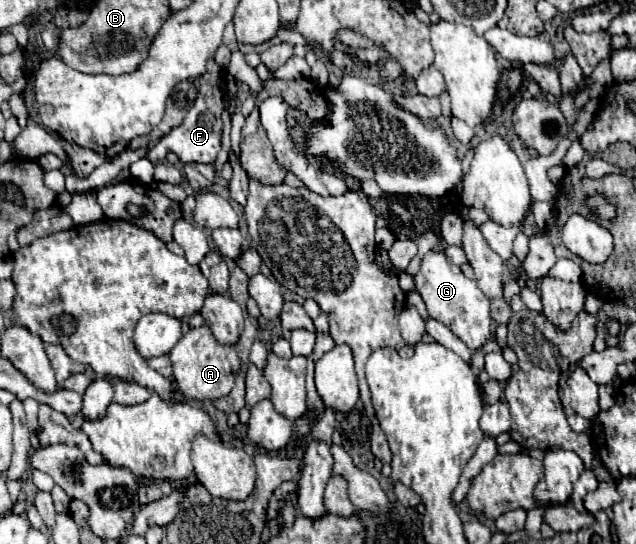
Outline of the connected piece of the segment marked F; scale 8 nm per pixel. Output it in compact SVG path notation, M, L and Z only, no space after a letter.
M210 60L206 74L200 78L200 88L198 88L198 98L190 112L186 114L184 122L170 130L166 136L160 138L160 142L148 152L148 160L152 164L158 164L166 158L168 152L174 152L180 162L190 164L190 162L208 162L212 164L220 152L220 136L222 136L222 110L224 110L224 90L222 90L222 68Z

